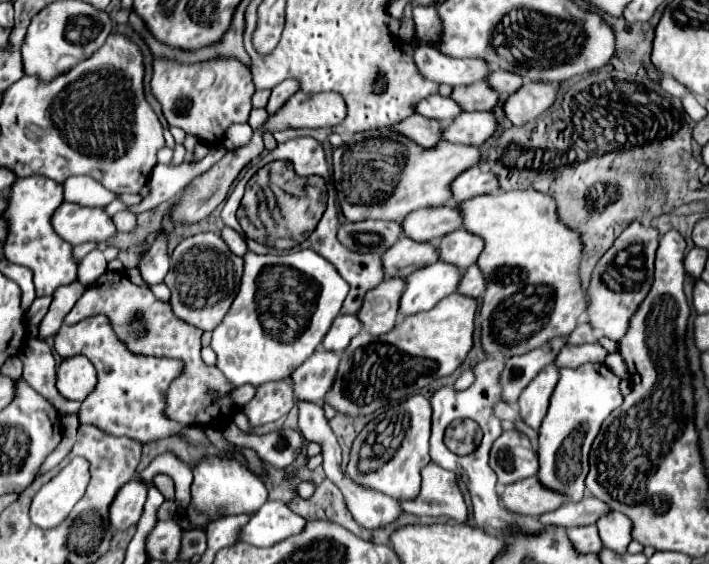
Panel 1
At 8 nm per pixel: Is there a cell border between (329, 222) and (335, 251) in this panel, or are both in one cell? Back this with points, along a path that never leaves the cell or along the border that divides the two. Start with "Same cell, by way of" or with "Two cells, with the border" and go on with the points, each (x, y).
Same cell, by way of (330, 254)

